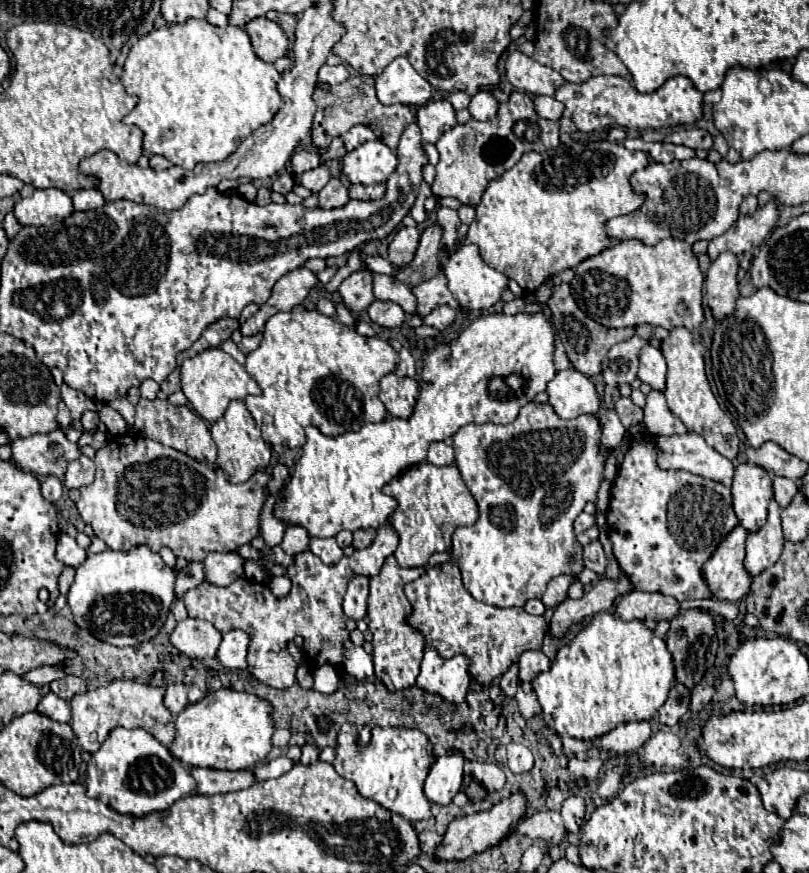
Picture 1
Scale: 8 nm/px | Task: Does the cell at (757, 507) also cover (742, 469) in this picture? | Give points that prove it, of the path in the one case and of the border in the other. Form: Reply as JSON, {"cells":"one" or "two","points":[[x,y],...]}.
{"cells":"one","points":[[754,504],[754,491]]}

